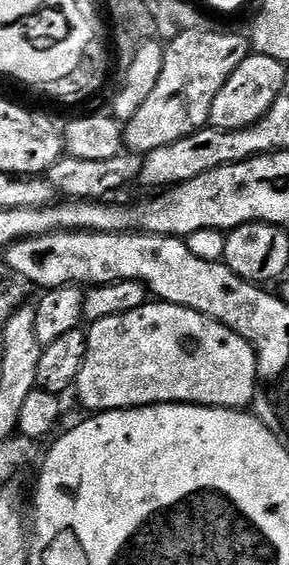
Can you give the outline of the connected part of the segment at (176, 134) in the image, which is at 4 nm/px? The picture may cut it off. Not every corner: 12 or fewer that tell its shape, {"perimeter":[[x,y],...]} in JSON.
{"perimeter":[[214,27],[166,42],[161,79],[125,122],[146,155],[208,128],[251,52]]}

